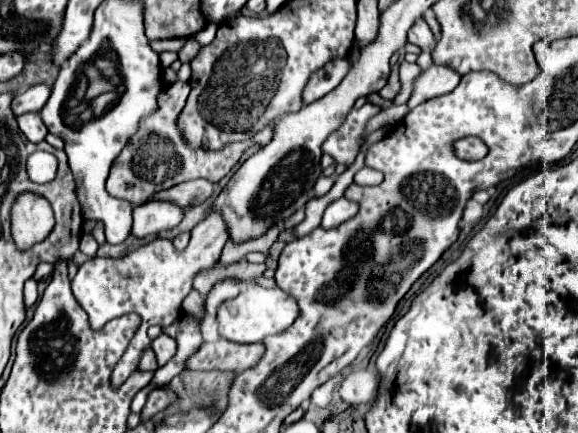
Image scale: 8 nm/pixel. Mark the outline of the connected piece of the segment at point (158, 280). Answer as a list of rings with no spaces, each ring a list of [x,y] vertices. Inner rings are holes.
[[[219,213],[207,215],[205,221],[193,227],[191,241],[185,251],[177,251],[171,241],[157,239],[149,245],[143,245],[129,255],[121,259],[101,259],[93,257],[87,259],[77,275],[71,281],[71,289],[79,305],[89,315],[91,329],[101,329],[107,321],[121,317],[125,313],[137,313],[141,317],[141,325],[135,331],[135,337],[131,339],[131,345],[127,345],[123,357],[117,361],[113,369],[113,385],[121,385],[139,365],[139,357],[145,347],[151,345],[151,339],[147,337],[147,329],[151,325],[171,325],[175,319],[181,317],[181,301],[187,297],[187,293],[193,289],[193,277],[211,265],[215,265],[221,257],[221,249],[227,243],[227,223]]]

